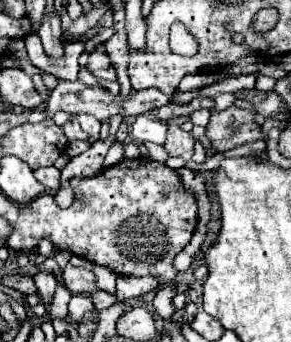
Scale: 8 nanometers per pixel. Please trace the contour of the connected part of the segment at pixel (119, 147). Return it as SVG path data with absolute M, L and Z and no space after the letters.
M115 141L115 143L111 145L107 157L105 157L105 167L107 167L107 165L115 165L115 163L119 163L121 159L123 159L123 143Z

